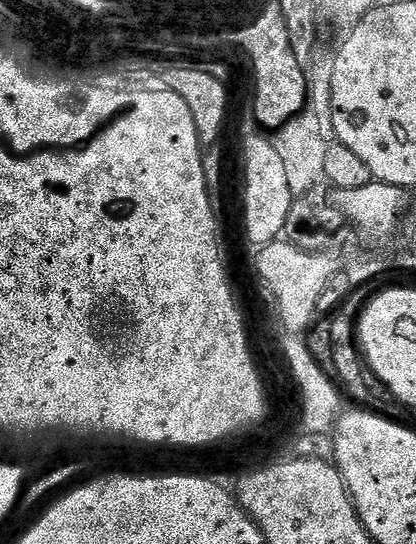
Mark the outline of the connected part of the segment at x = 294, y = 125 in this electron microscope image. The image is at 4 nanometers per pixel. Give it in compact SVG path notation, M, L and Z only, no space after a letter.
M325 64L311 74L311 81L308 83L307 108L301 111L280 130L272 135L271 141L275 152L283 159L283 168L290 172L289 183L294 191L305 192L308 186L313 186L323 175L323 152L327 145L323 124L327 122L327 111L331 100L331 72L332 65Z

